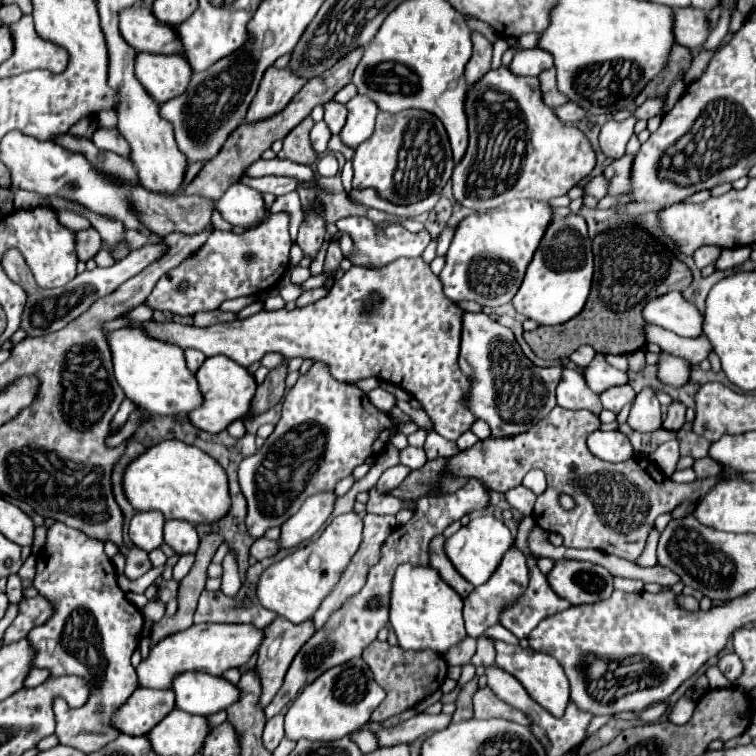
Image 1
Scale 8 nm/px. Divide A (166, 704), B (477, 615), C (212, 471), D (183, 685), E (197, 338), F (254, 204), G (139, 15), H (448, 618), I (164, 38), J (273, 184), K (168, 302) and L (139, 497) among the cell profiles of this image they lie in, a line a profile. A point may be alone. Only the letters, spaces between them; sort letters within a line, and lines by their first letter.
A
B
C L
D
E
F
G I
H
J
K

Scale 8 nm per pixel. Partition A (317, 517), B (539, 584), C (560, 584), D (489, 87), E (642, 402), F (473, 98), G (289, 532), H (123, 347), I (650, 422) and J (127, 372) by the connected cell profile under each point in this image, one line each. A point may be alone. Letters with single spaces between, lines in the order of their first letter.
A G
B
C
D F
E I
H J

